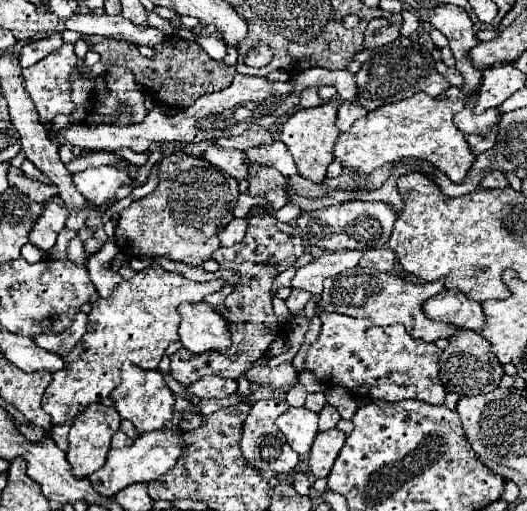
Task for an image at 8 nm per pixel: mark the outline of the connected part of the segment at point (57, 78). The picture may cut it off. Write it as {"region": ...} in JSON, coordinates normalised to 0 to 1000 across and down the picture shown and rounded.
{"region":[[[120,86],[116,98],[93,106],[89,114],[74,117],[70,125],[63,125],[55,133],[44,133],[47,172],[66,200],[78,239],[101,239],[101,231],[108,223],[135,223],[142,215],[142,204],[135,196],[135,145],[139,141],[150,141],[157,153],[169,149],[169,129],[161,125],[161,117],[142,110],[139,86]]]}

